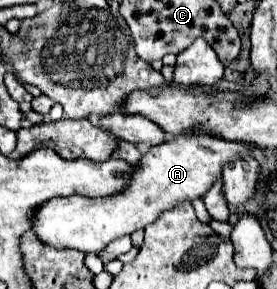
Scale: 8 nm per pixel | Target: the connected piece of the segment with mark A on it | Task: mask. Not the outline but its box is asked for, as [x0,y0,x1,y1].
[34,131,254,253]

